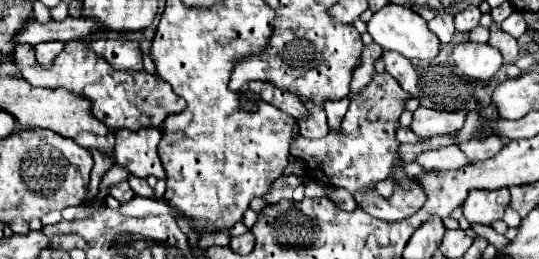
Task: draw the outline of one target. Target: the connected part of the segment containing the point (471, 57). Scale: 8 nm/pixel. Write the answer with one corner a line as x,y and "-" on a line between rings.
459,43
453,47
451,53
455,65
461,65
459,69
479,81
487,81
491,77
495,77
495,73
499,71
499,67
503,65
503,57
501,51
491,47
491,45
481,45
481,43

